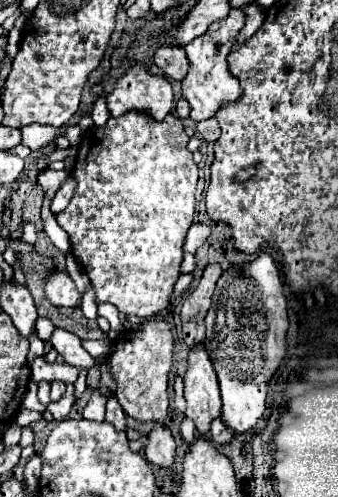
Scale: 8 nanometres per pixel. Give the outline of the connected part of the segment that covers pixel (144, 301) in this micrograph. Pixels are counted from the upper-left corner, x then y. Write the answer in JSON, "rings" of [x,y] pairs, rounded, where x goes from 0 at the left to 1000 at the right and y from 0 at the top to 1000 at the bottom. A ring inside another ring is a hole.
{"rings":[[[385,223],[349,239],[325,239],[314,256],[266,256],[243,268],[243,284],[231,296],[231,312],[225,312],[225,328],[219,328],[219,344],[213,352],[231,364],[231,380],[225,392],[213,396],[207,412],[166,433],[172,453],[207,473],[207,489],[213,489],[213,513],[237,525],[249,549],[266,557],[266,569],[284,581],[284,606],[302,610],[331,610],[349,618],[349,626],[373,638],[420,638],[438,642],[450,634],[467,634],[473,626],[485,626],[503,614],[503,598],[515,586],[515,569],[533,557],[533,529],[544,521],[544,481],[550,481],[550,465],[568,453],[574,441],[574,388],[580,388],[580,368],[586,368],[586,332],[568,324],[568,308],[550,300],[556,292],[556,272],[544,268],[544,252],[521,231],[497,231],[485,243],[456,243],[444,235],[432,235],[432,227],[402,227]]]}

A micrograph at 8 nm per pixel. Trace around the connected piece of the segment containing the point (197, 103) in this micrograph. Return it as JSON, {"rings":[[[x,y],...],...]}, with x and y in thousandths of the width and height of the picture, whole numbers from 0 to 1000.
{"rings":[[[686,18],[669,38],[633,42],[598,74],[580,74],[568,87],[544,95],[550,111],[562,115],[562,139],[550,159],[538,163],[538,191],[568,211],[562,239],[580,247],[604,239],[627,239],[663,207],[692,207],[716,195],[716,175],[692,159],[692,151],[675,143],[675,127],[669,127],[669,115],[686,91],[704,82],[704,66],[716,50],[722,50],[716,18]]]}

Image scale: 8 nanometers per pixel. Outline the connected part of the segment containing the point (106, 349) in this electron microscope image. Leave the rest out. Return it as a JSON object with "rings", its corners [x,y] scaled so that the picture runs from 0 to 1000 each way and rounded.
{"rings":[[[290,682],[290,686],[243,686],[243,698],[272,714],[272,718],[302,718],[331,706],[331,686],[325,682]]]}

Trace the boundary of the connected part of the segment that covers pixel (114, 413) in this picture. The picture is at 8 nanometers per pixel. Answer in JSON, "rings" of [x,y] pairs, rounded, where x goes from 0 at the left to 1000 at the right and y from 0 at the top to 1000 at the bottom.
{"rings":[[[337,799],[320,803],[320,815],[314,815],[314,847],[325,847],[337,859],[349,859],[361,871],[373,871],[379,863],[379,851],[373,851],[373,835],[361,827],[361,819],[349,815],[349,807]]]}

